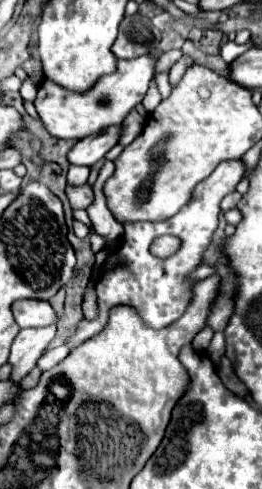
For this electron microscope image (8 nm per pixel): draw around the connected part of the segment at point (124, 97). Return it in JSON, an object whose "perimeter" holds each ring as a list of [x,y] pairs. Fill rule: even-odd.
{"perimeter":[[[143,54],[131,60],[117,60],[117,70],[113,74],[101,76],[89,90],[85,92],[71,92],[49,78],[45,78],[37,90],[35,108],[41,116],[45,128],[55,138],[75,138],[81,140],[85,136],[97,134],[113,124],[121,124],[127,114],[133,110],[135,104],[139,104],[147,92],[147,86],[151,82],[151,76],[155,74],[155,64],[159,56]],[[123,108],[123,114],[121,114]]]}

